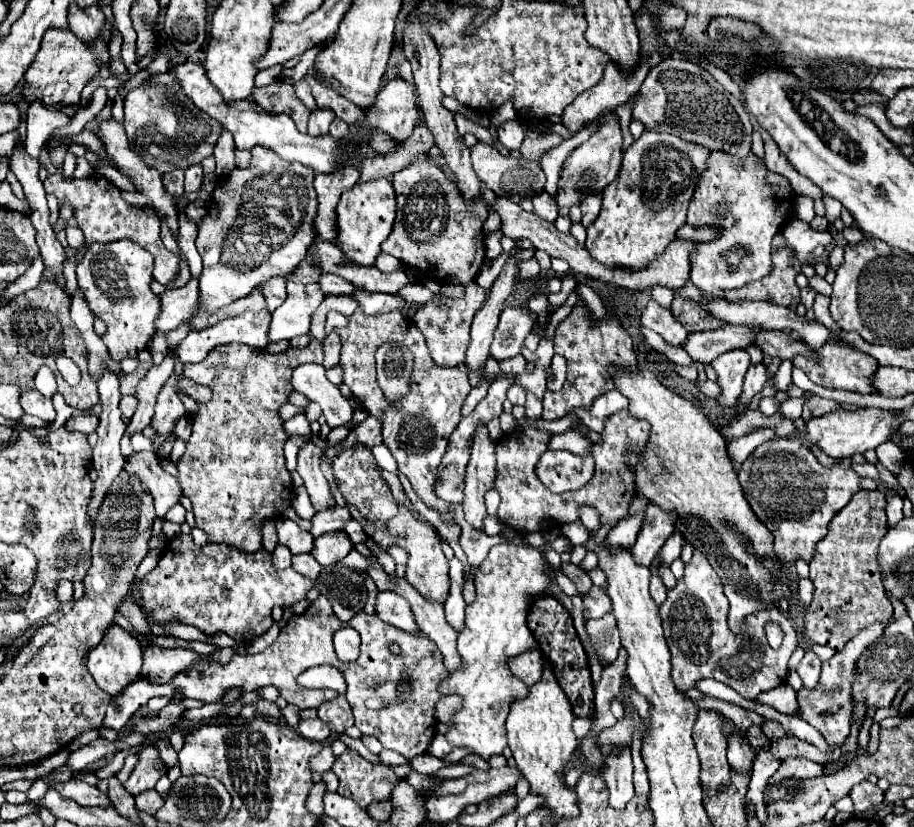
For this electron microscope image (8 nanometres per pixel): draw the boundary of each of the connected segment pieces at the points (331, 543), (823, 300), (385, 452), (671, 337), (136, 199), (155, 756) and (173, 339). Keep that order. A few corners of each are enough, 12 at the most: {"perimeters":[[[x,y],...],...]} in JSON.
{"perimeters":[[[343,530],[315,538],[311,554],[321,566],[345,558],[353,544]],[[817,294],[815,318],[839,336],[839,326],[829,314],[829,298]],[[383,443],[372,452],[379,467],[399,474],[395,459]],[[649,300],[641,324],[679,346],[687,330],[669,308]],[[121,190],[123,199],[132,206],[151,206],[150,198],[139,192]],[[143,746],[123,786],[135,796],[165,774],[159,750]],[[183,322],[177,330],[171,330],[169,348],[181,342],[189,334],[187,322]]]}

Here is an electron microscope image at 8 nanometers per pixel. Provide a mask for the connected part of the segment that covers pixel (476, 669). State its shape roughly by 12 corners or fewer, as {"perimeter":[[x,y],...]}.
{"perimeter":[[499,544],[441,694],[463,708],[447,738],[481,758],[507,746],[527,694],[507,658],[537,648],[527,626],[553,574],[543,552]]}

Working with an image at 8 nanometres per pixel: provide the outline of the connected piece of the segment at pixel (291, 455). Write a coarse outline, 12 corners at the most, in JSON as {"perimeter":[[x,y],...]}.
{"perimeter":[[290,436],[284,445],[287,469],[296,469],[308,436]]}

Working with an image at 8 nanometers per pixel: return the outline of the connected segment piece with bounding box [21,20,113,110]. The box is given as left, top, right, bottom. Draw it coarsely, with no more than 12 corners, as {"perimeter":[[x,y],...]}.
{"perimeter":[[111,20],[89,44],[49,28],[21,94],[77,104],[109,62]]}

